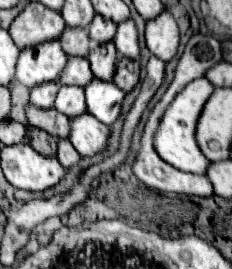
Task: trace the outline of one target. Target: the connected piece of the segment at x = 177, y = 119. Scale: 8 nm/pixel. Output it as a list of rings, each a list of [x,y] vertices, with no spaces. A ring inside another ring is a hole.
[[[206,78],[194,80],[190,82],[182,94],[178,94],[178,98],[170,104],[166,116],[160,122],[160,128],[156,132],[154,138],[154,146],[158,150],[158,154],[172,164],[174,168],[182,170],[182,172],[192,172],[192,174],[206,174],[208,164],[212,164],[202,152],[200,146],[196,144],[196,120],[200,118],[200,112],[204,110],[204,104],[208,102],[208,96],[212,96],[214,86],[208,84]]]

